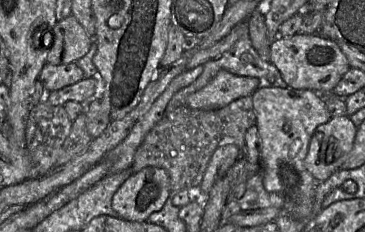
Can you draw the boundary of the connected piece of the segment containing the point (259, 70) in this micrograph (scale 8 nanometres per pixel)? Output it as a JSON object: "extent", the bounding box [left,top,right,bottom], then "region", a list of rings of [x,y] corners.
{"extent":[164,26,288,114],"region":[[[247,26],[246,32],[231,49],[218,59],[204,63],[200,76],[173,95],[164,114],[179,106],[185,106],[187,96],[205,87],[220,70],[227,70],[238,76],[256,77],[259,79],[259,88],[288,88],[277,67],[263,60],[253,47]]]}

